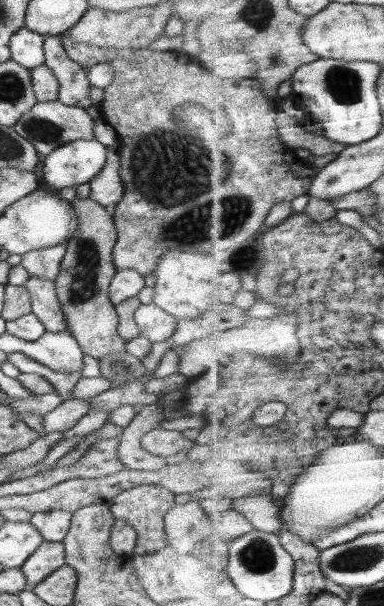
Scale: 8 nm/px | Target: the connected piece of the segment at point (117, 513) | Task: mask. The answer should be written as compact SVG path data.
M140 484L128 488L110 500L109 510L113 516L125 520L137 534L131 556L153 554L169 544L167 533L164 531L164 518L166 512L175 504L175 496L169 489L154 484Z

